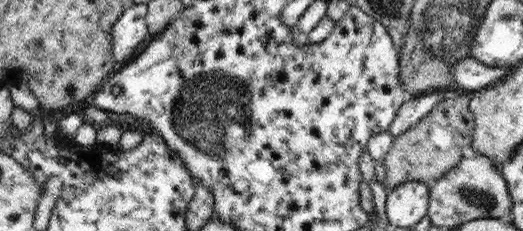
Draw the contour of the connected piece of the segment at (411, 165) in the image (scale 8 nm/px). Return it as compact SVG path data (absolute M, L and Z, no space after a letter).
M472 94L444 98L418 123L393 139L392 147L382 163L387 168L384 188L388 191L408 181L438 180L462 160L462 150L474 142L475 115L471 108Z

